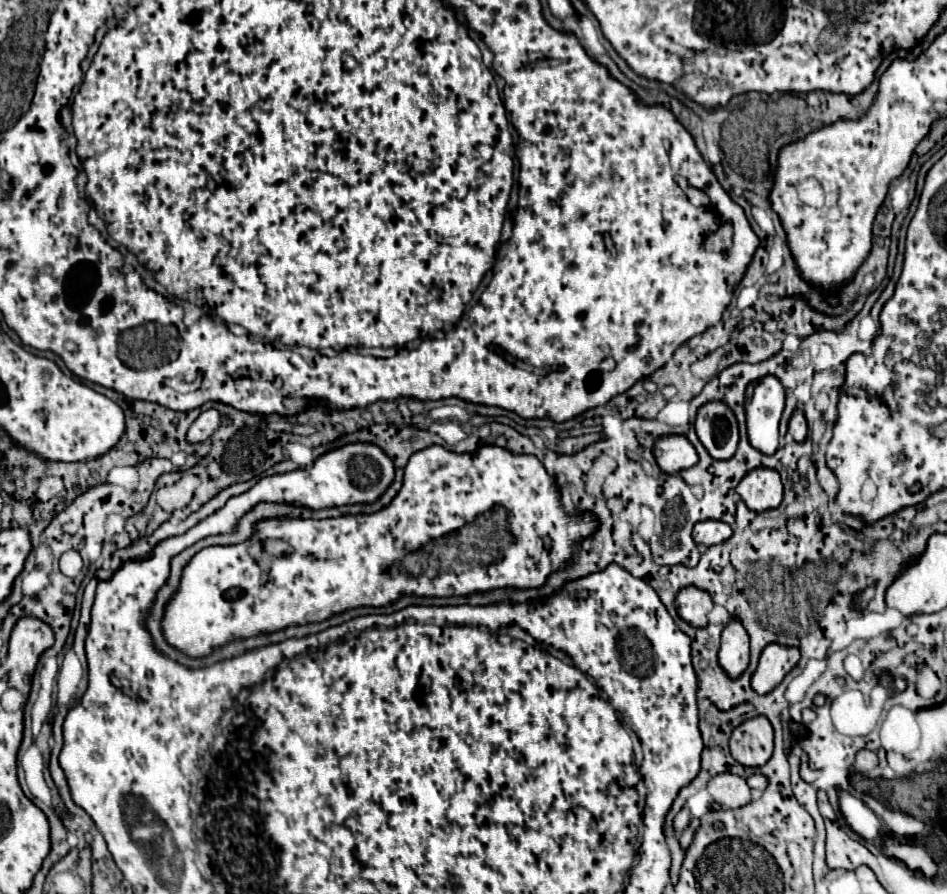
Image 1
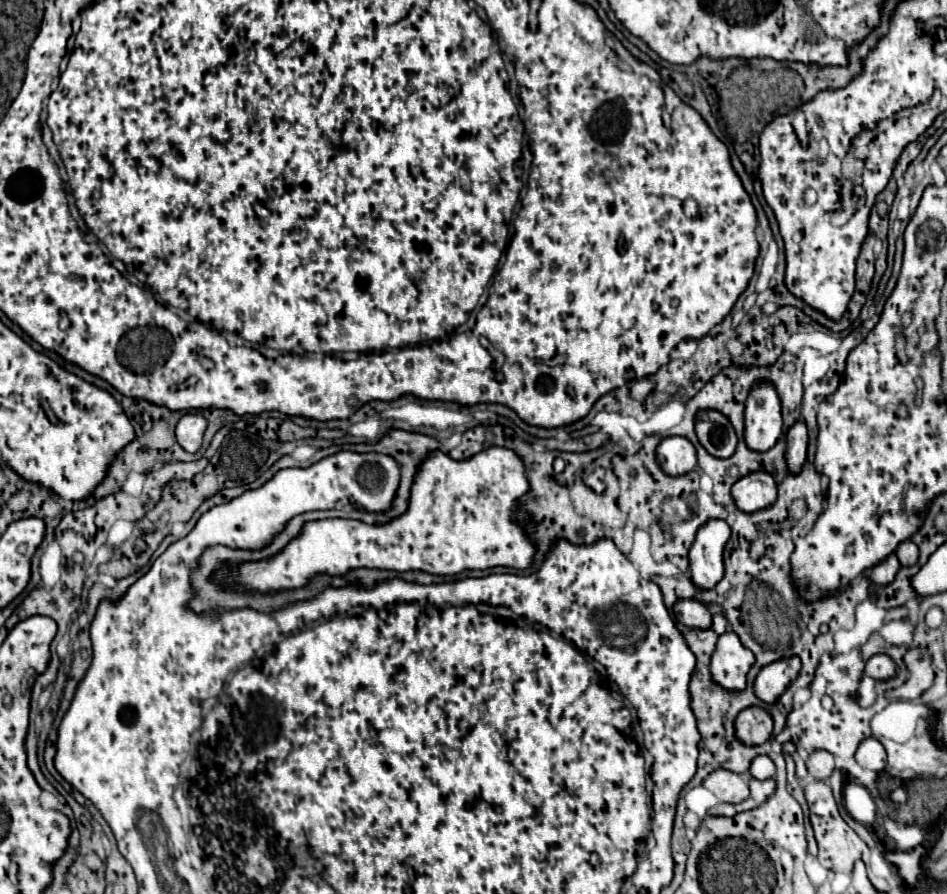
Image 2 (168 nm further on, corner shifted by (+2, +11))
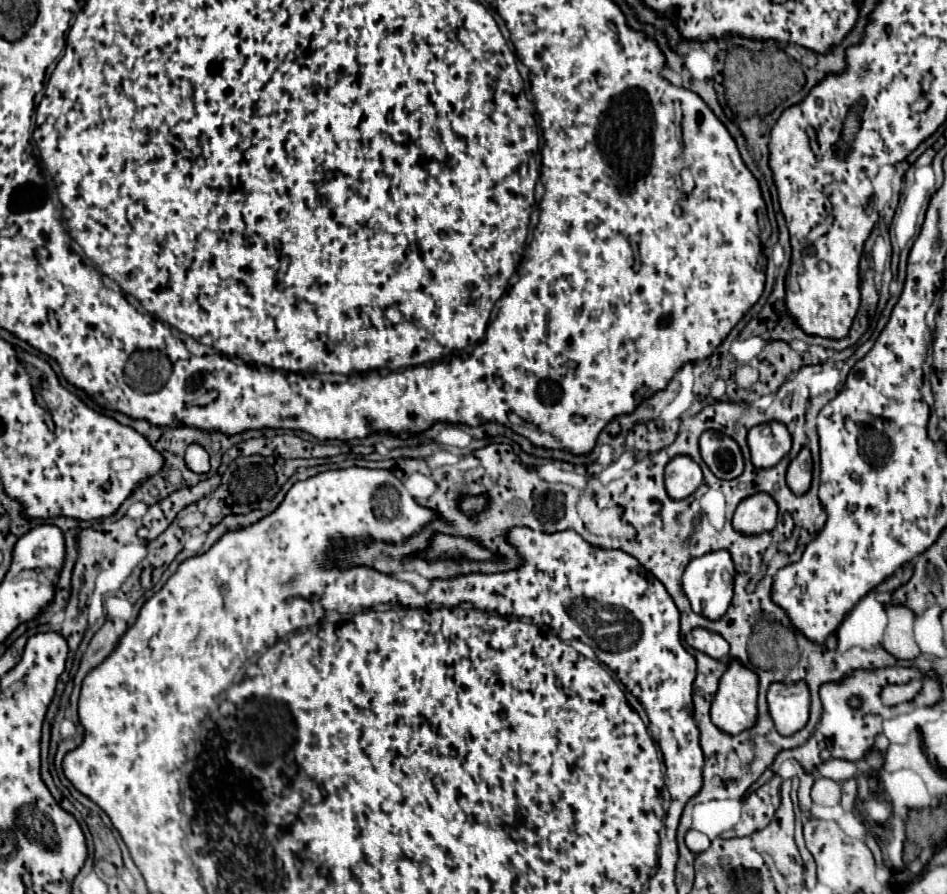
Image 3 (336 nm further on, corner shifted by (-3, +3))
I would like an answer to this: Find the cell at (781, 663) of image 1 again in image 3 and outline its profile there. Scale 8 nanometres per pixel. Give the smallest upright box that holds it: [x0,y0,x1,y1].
[767,681,809,735]

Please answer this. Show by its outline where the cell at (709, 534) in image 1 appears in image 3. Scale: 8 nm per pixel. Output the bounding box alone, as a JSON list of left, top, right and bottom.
[683,549,735,619]

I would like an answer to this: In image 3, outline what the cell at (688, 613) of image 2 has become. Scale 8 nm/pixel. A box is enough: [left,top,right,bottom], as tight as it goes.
[685,627,729,659]

